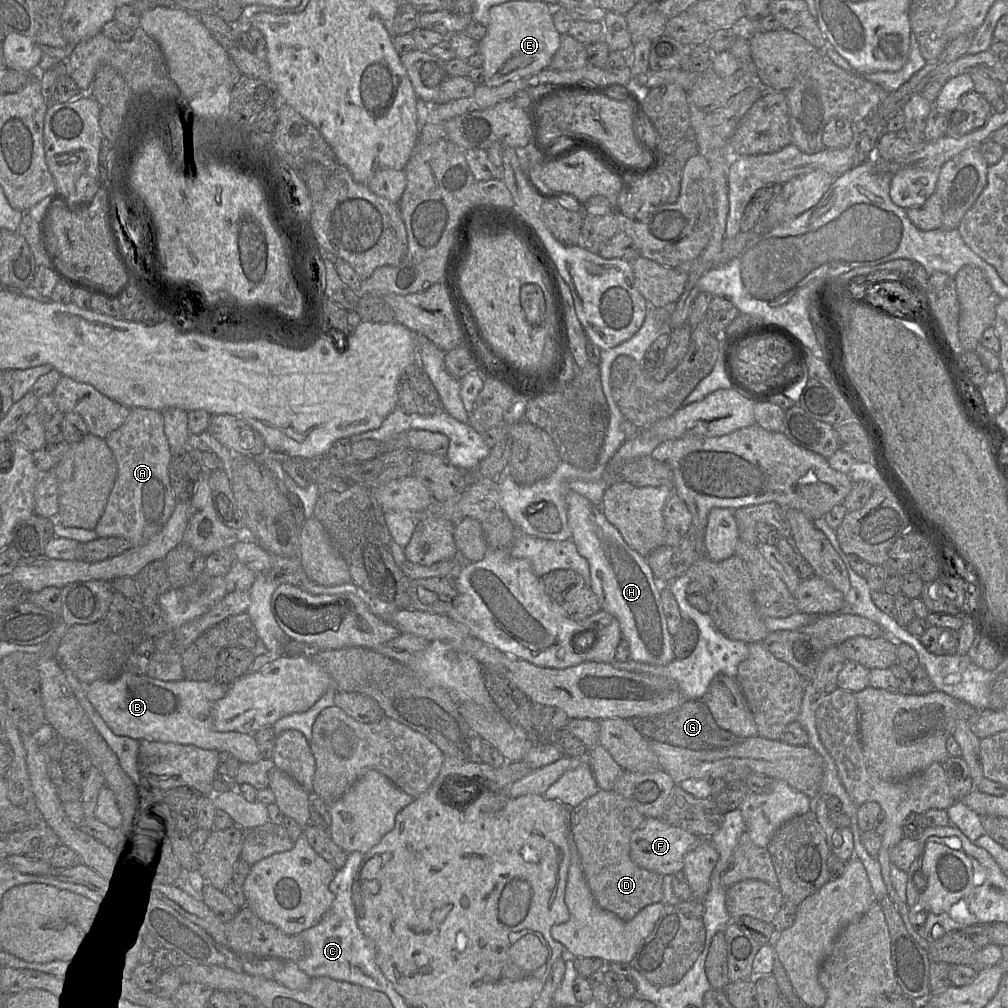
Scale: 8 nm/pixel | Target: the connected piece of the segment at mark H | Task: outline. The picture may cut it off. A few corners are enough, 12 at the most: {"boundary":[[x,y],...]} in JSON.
{"boundary":[[570,490],[571,540],[630,659],[675,659],[660,583],[600,507]]}

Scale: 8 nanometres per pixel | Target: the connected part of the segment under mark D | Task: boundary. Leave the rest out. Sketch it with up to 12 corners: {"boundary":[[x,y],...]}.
{"boundary":[[599,790],[570,809],[595,902],[623,921],[660,903],[663,876],[630,858],[646,818]]}

